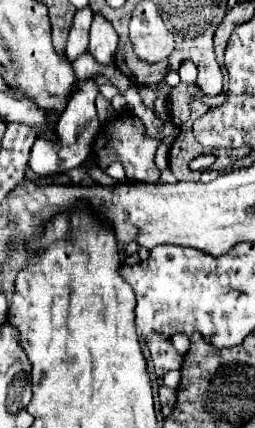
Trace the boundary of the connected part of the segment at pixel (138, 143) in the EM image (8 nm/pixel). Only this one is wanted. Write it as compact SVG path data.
M123 111L115 119L107 121L93 143L93 153L97 157L97 165L107 169L113 161L119 161L125 167L129 181L159 181L159 169L155 165L155 151L159 141L145 137L145 127L139 117Z

